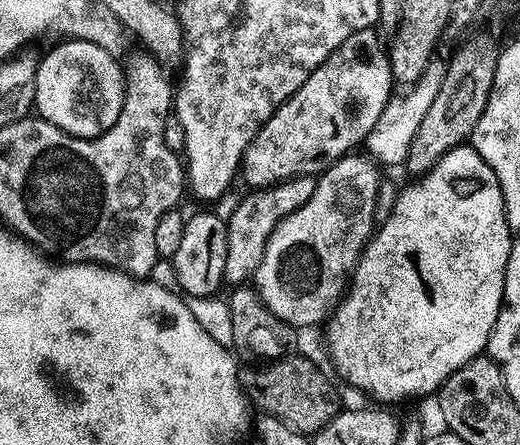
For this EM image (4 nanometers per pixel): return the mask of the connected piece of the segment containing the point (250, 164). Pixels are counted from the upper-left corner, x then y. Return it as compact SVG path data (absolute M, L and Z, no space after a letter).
M375 30L361 31L360 33L352 33L352 37L348 37L346 42L347 52L352 53L352 61L354 65L344 65L338 58L337 54L329 55L329 57L315 69L308 77L308 81L304 81L304 85L300 85L300 89L288 98L278 107L276 113L272 115L270 120L266 122L263 127L256 133L256 137L246 147L246 152L242 155L242 162L240 164L240 179L247 183L247 188L261 189L263 187L275 187L278 183L284 182L285 179L295 179L298 175L312 175L319 176L322 172L328 170L336 161L340 161L348 154L355 150L357 143L365 144L369 135L373 131L373 127L377 125L377 121L381 117L381 111L385 109L392 98L392 91L394 87L393 75L390 72L390 57L385 46L382 47L377 43L378 37Z

